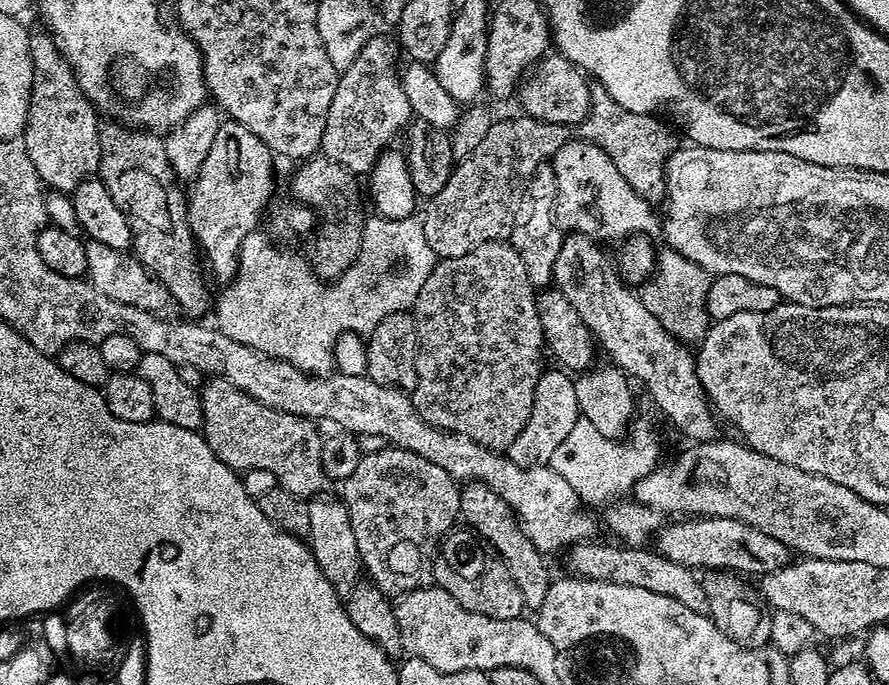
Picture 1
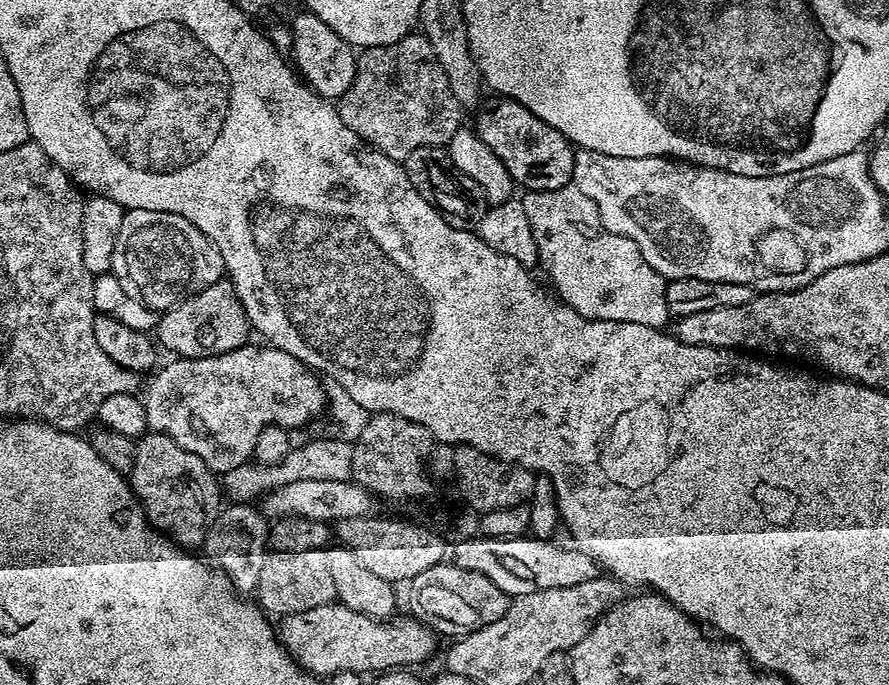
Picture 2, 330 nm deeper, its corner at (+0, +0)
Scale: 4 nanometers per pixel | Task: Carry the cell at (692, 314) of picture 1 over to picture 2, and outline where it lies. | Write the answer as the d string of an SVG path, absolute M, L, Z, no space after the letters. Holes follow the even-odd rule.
M575 184L565 188L546 190L545 192L525 191L522 201L533 231L534 242L539 252L539 263L548 271L550 279L556 283L554 292L563 303L569 304L582 318L587 320L605 320L606 322L638 322L638 326L650 326L663 329L670 320L666 306L666 277L658 274L654 266L642 258L642 250L618 234L608 232L598 214L598 206L582 194Z

